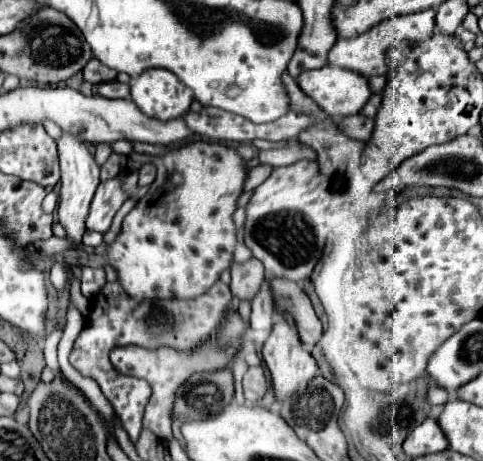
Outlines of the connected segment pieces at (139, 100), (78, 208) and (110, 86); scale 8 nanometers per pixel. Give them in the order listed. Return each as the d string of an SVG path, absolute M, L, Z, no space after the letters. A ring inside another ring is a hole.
M147 69L137 79L131 79L131 99L145 115L167 121L167 119L177 119L185 111L189 111L189 105L193 101L193 91L167 69Z
M65 133L59 141L59 159L61 159L61 191L59 191L59 207L57 207L57 221L63 225L67 239L73 243L81 243L81 237L85 233L85 219L89 213L89 203L95 195L95 189L99 185L99 167L93 159L93 153L85 143L79 139L73 139L73 135Z
M109 81L99 85L99 95L107 99L127 99L129 97L129 83L119 83L119 81Z

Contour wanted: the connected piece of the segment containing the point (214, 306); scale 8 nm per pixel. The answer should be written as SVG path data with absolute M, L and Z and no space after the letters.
M217 281L207 293L203 293L197 299L187 301L145 301L145 303L133 303L123 291L119 283L109 283L101 291L101 295L95 295L91 299L91 315L87 319L87 327L81 331L79 339L75 341L73 353L69 355L69 363L81 373L93 377L107 401L113 405L117 417L121 419L123 429L129 433L131 441L137 441L141 433L141 415L145 409L145 403L149 401L151 387L133 377L119 375L117 369L109 363L109 351L117 345L139 345L157 349L159 345L171 345L175 349L187 351L197 347L201 341L207 341L219 327L225 311L231 307L231 291L225 283Z

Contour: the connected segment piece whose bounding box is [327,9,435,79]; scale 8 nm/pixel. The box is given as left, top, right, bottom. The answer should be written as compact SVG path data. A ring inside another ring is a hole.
M427 9L423 13L411 13L411 15L403 15L403 17L395 17L395 19L383 21L383 23L371 27L367 33L363 33L359 37L339 39L331 47L327 63L333 65L333 67L355 71L355 73L363 75L365 79L369 79L373 75L385 75L389 47L393 43L405 41L405 39L425 39L425 35L429 35L429 31L433 31L433 27L435 27L435 11L433 9Z

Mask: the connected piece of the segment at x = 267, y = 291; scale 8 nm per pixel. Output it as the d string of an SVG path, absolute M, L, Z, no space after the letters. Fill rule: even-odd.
M263 279L261 289L251 299L251 329L255 331L271 331L273 327L273 293L269 287L269 279Z

